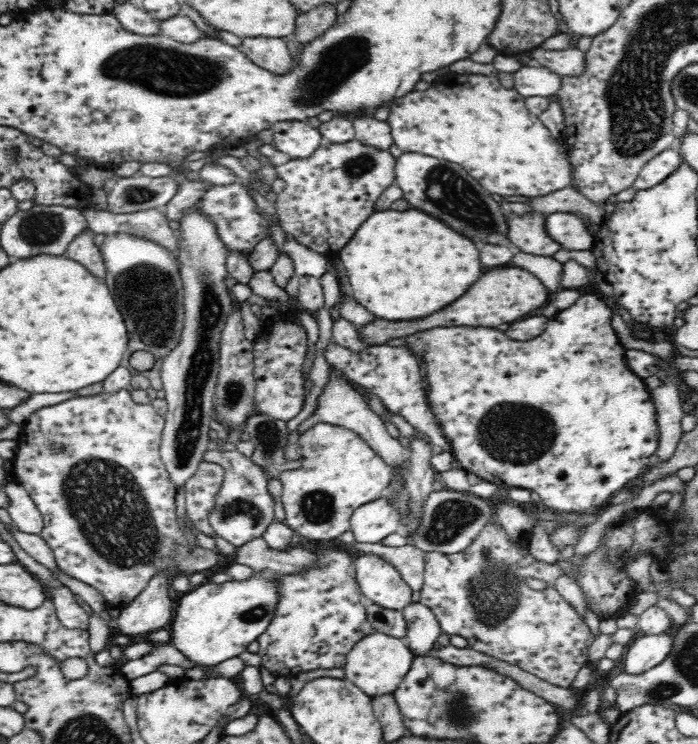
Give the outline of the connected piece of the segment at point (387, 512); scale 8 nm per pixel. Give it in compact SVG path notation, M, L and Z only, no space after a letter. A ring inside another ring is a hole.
M378 497L358 507L350 518L350 528L360 543L380 543L383 538L402 531L402 515L388 497Z

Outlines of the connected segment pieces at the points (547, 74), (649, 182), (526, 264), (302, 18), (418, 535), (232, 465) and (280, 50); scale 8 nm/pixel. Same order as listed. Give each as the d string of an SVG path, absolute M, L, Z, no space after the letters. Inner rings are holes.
M524 65L518 72L513 73L514 85L524 98L528 96L555 95L562 87L562 77L546 67Z
M677 147L662 151L642 167L632 187L638 190L646 190L656 186L667 176L670 176L682 161L682 155L680 155Z
M517 250L516 256L512 258L512 266L520 266L534 276L540 278L540 282L548 288L554 290L553 293L562 290L560 287L560 277L562 274L563 264L558 261L557 256L536 256L535 254L526 254Z
M320 4L304 14L298 15L295 22L295 40L302 44L324 34L336 22L336 4Z
M448 488L438 492L432 490L424 500L420 513L422 513L420 526L414 532L407 534L408 542L425 553L436 552L444 555L455 555L468 548L484 525L496 520L493 500Z
M208 450L202 460L216 462L225 470L222 486L215 498L209 521L215 534L235 547L247 543L260 543L263 532L274 519L274 501L268 493L265 470L238 451Z
M242 37L239 48L260 68L265 68L274 74L288 74L292 68L290 51L282 38Z

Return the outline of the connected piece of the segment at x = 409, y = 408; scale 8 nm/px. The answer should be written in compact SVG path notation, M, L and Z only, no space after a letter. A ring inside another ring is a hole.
M333 339L325 351L326 361L332 367L340 369L353 383L363 386L367 391L378 395L390 414L398 414L410 423L417 432L425 434L432 445L438 445L446 452L451 452L447 436L442 432L440 423L430 412L423 388L422 369L416 355L408 345L401 347L387 344L372 346L362 353L352 353L352 350L338 345Z

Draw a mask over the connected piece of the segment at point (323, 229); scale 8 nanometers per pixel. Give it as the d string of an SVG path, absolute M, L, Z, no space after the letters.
M355 138L345 143L320 145L309 157L290 159L274 168L273 173L284 180L285 187L277 194L275 211L287 235L318 254L333 256L356 234L360 224L374 212L376 201L395 182L395 158L389 150L366 146Z

